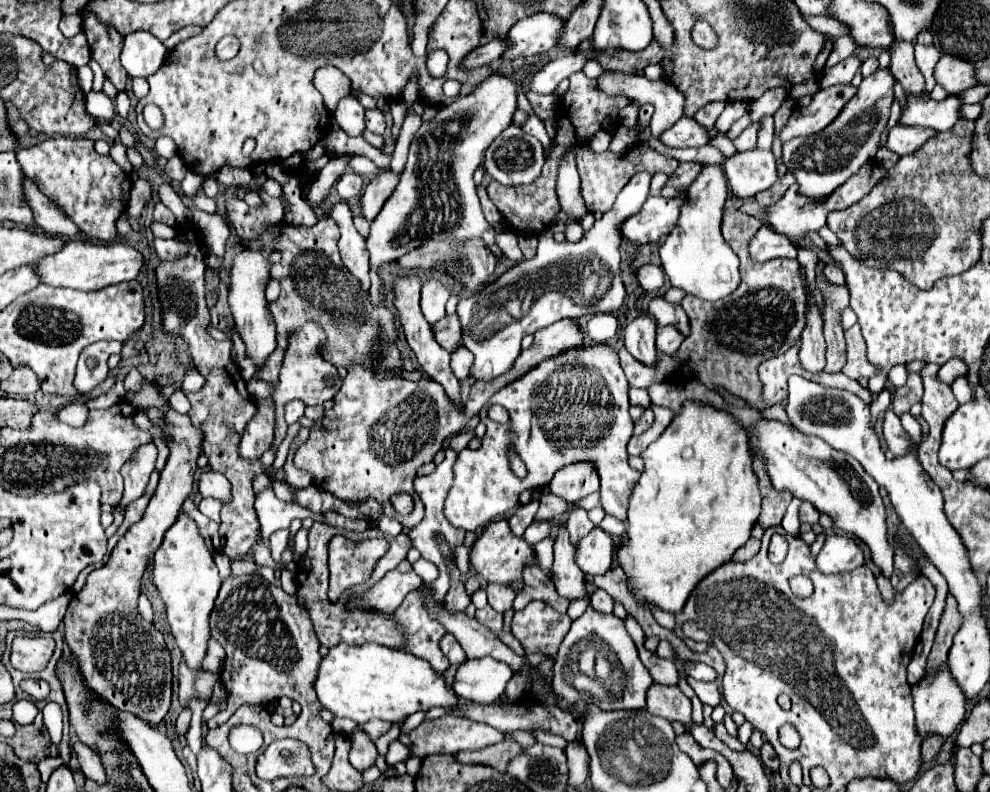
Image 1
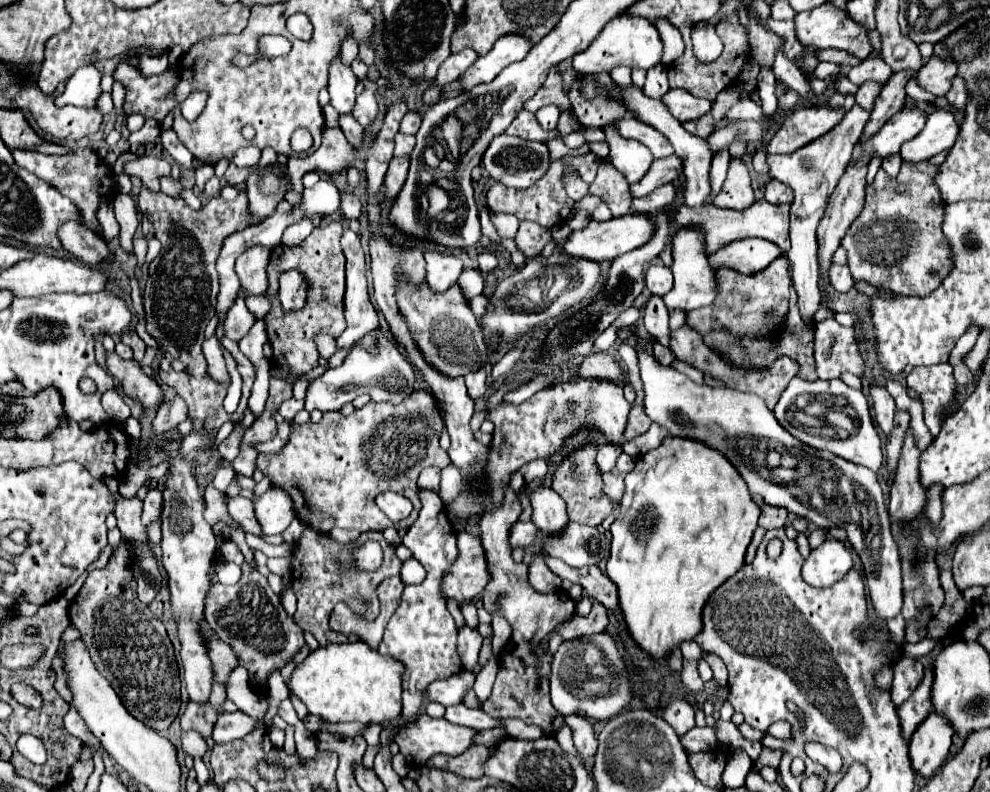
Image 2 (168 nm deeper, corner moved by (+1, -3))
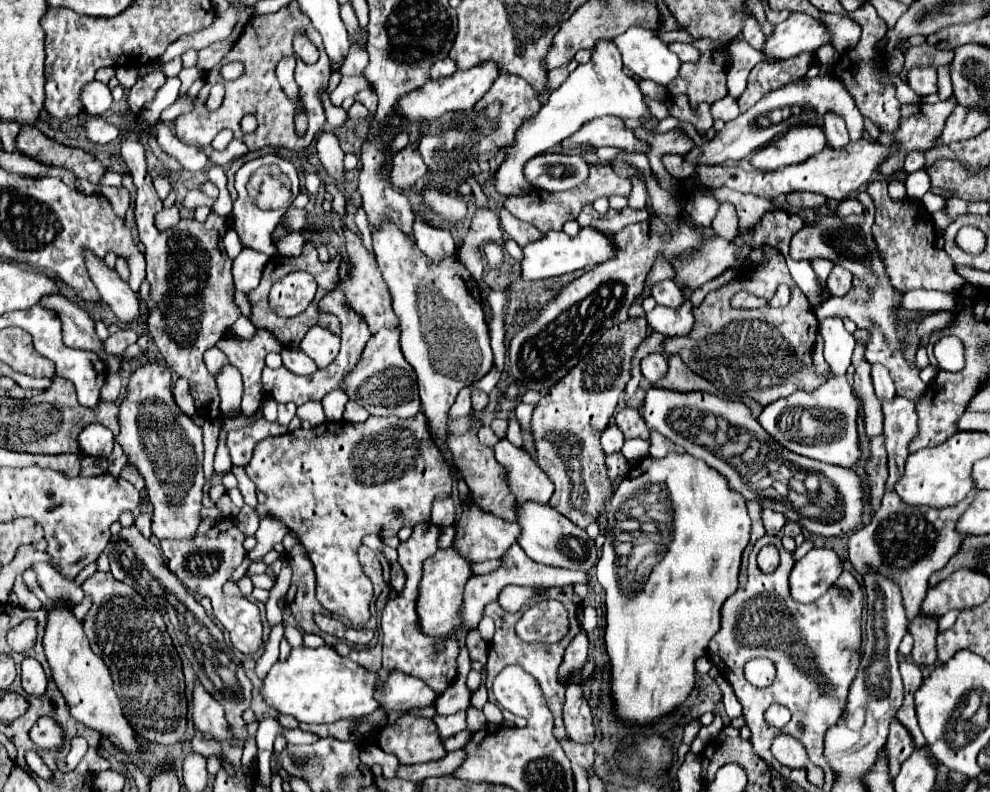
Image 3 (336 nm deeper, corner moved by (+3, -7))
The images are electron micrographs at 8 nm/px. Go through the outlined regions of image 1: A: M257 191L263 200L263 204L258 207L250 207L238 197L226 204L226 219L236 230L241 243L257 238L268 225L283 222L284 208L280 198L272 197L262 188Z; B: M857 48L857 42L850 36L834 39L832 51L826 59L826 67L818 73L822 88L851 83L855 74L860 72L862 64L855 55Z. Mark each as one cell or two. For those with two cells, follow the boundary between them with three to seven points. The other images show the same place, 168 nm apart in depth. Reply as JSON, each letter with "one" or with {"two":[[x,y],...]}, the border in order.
{"A":"one","B":{"two":[[854,54],[840,60],[826,67]]}}

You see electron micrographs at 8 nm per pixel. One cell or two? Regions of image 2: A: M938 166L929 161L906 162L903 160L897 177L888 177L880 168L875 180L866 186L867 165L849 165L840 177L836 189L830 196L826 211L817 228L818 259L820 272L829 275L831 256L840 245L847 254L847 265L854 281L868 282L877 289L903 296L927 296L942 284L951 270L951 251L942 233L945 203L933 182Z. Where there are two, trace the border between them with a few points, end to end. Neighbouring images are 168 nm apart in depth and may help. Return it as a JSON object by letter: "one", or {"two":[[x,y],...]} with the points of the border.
{"A":{"two":[[867,186],[864,189],[862,209],[841,238],[841,244]]}}

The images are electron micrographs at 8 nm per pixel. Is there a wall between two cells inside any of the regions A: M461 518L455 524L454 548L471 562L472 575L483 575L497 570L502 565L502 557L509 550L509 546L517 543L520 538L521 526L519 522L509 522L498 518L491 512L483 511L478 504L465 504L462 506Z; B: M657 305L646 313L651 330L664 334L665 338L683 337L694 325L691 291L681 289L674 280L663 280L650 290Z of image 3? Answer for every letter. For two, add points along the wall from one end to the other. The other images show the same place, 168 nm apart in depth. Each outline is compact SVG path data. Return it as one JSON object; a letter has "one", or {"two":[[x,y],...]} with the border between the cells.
{"A":{"two":[[500,558],[491,558],[479,562],[473,561],[471,563]]},"B":{"two":[[683,289],[682,301],[674,308],[657,305]]}}

